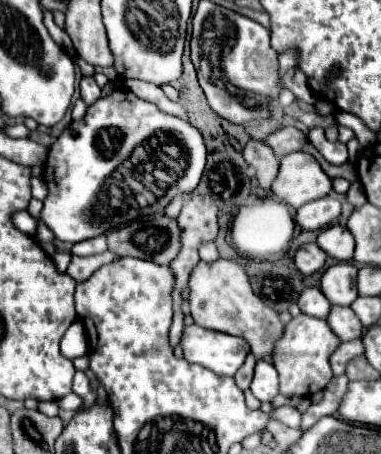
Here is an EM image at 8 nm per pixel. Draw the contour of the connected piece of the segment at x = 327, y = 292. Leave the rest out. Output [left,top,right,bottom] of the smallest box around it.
[321,263,357,305]

